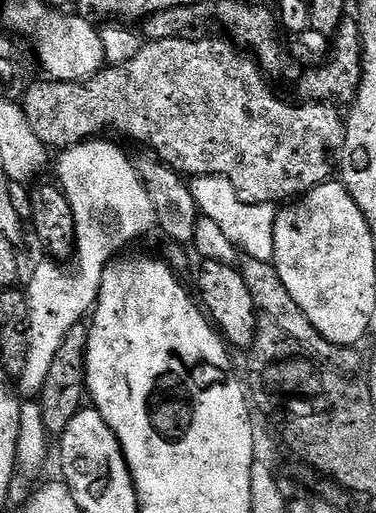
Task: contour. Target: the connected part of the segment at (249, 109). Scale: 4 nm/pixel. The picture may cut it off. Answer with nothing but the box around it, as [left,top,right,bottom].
[21,37,346,206]

